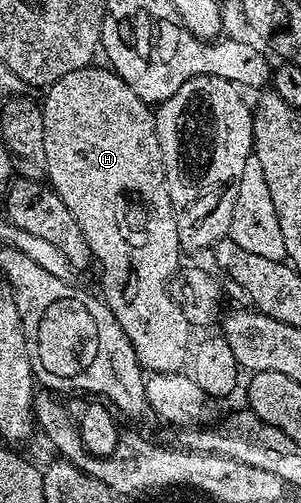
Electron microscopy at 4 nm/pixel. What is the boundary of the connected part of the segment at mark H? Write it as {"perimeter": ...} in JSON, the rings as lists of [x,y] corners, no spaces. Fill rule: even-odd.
{"perimeter":[[[97,65],[85,66],[82,69],[75,69],[60,77],[54,85],[47,87],[44,102],[41,103],[41,114],[43,116],[43,143],[46,149],[47,168],[45,175],[51,189],[59,196],[64,204],[75,216],[76,222],[82,228],[83,235],[86,236],[88,247],[91,248],[93,261],[100,266],[100,282],[102,284],[102,300],[107,303],[114,320],[126,332],[130,344],[134,348],[136,358],[140,361],[141,367],[145,371],[153,374],[178,374],[181,373],[190,362],[190,355],[194,350],[192,338],[192,326],[186,320],[186,313],[176,302],[171,292],[171,283],[179,273],[181,264],[180,257],[180,237],[178,236],[177,221],[174,220],[173,205],[170,203],[169,188],[166,184],[165,166],[162,160],[161,145],[158,144],[156,118],[153,109],[141,100],[124,78],[120,78],[115,71]]]}

